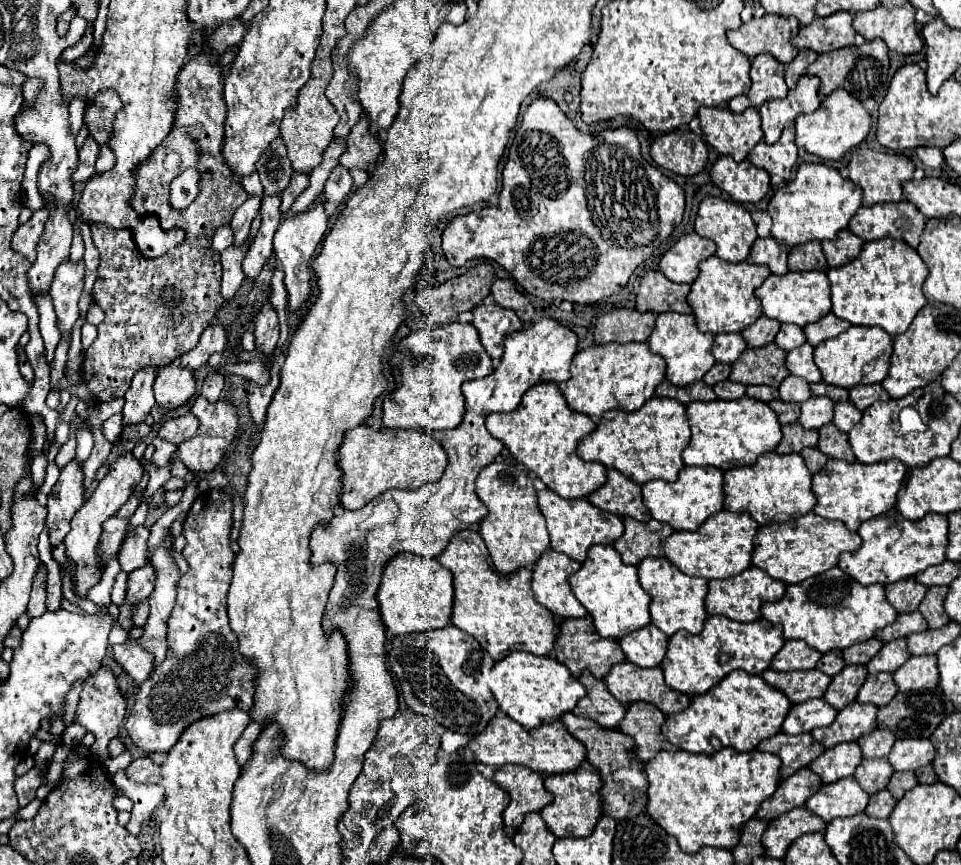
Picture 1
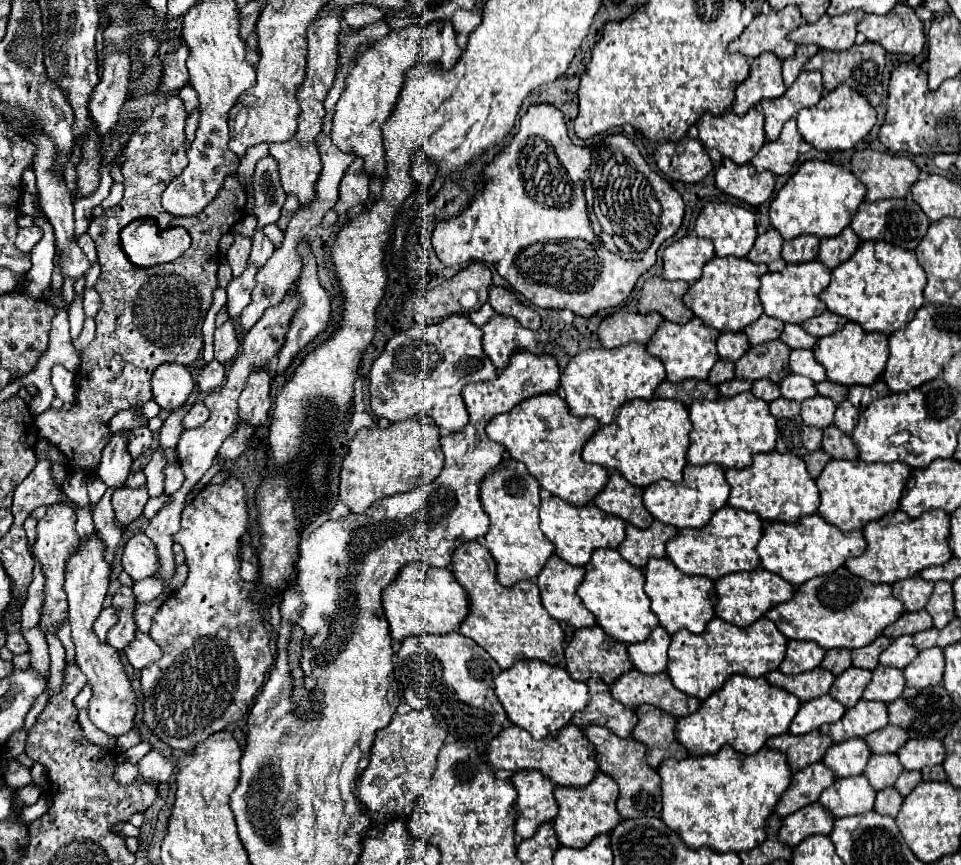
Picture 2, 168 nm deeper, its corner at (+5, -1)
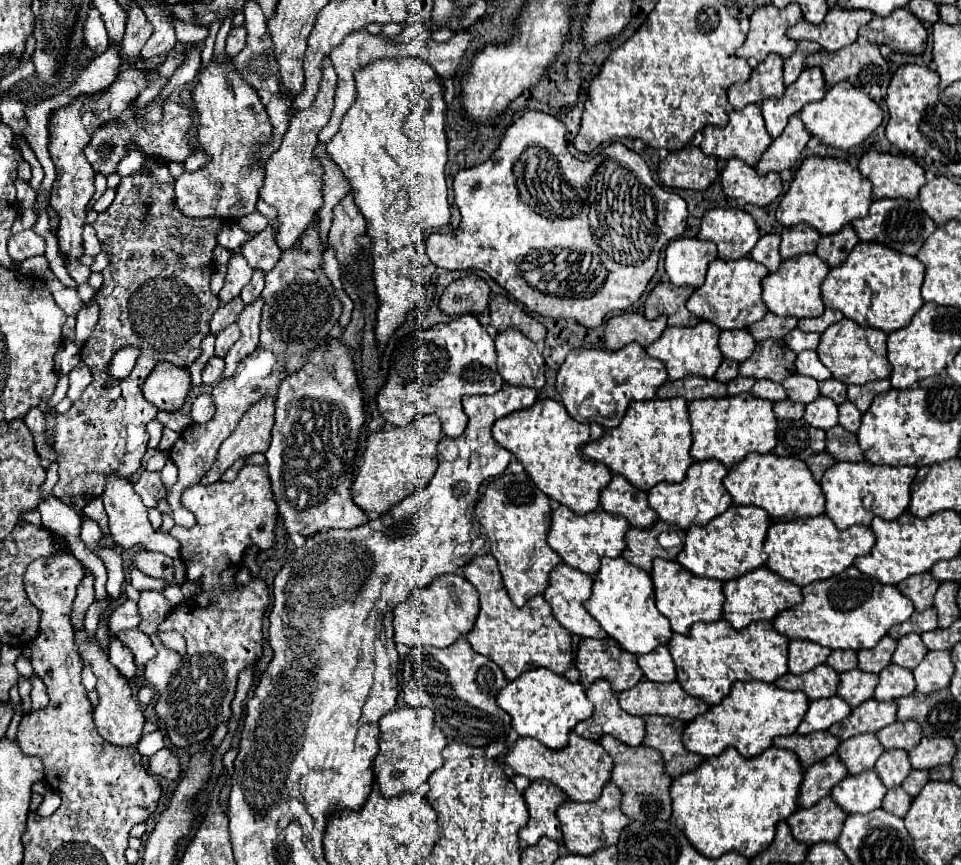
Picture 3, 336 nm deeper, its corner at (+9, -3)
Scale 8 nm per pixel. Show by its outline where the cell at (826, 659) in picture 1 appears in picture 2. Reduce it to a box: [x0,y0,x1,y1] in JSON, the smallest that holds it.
[820,649,852,675]

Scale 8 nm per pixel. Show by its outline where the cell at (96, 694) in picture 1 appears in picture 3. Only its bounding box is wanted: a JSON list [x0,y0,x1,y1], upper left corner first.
[76,631,146,747]

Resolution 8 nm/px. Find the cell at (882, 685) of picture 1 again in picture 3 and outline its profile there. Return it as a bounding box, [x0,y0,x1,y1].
[874,665,916,701]

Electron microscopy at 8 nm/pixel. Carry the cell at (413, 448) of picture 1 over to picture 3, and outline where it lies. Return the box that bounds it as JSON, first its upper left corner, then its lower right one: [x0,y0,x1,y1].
[352,415,442,515]

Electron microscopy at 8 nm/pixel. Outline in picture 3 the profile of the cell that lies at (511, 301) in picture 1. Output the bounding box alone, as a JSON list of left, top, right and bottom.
[490,295,546,343]

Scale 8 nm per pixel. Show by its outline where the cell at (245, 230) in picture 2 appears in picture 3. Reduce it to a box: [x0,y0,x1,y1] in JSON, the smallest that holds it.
[242,227,282,273]

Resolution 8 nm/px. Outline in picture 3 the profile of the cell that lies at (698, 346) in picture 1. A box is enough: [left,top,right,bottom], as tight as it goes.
[646,321,722,379]

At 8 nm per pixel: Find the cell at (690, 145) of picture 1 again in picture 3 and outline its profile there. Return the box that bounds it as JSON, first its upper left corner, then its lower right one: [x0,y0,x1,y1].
[658,145,720,189]

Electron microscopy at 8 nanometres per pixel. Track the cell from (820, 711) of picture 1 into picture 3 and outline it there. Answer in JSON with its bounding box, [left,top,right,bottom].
[798,695,852,735]

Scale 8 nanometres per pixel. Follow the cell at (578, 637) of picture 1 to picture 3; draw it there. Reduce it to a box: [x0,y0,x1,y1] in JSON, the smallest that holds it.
[576,639,644,693]

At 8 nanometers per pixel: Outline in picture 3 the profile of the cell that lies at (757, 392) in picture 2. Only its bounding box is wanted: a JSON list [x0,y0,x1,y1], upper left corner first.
[752,379,786,403]

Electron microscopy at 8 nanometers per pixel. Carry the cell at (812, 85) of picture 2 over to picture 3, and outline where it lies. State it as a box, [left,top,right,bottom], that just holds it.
[762,67,826,137]

